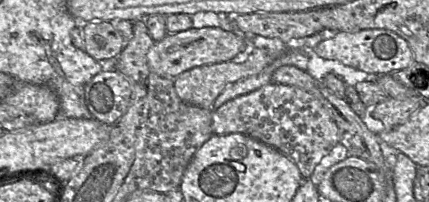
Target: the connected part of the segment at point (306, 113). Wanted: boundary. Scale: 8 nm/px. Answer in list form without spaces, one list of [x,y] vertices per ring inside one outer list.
[[[273,81],[214,110],[212,131],[214,135],[244,134],[275,148],[297,165],[304,179],[339,143],[338,127],[316,97],[301,88]]]

